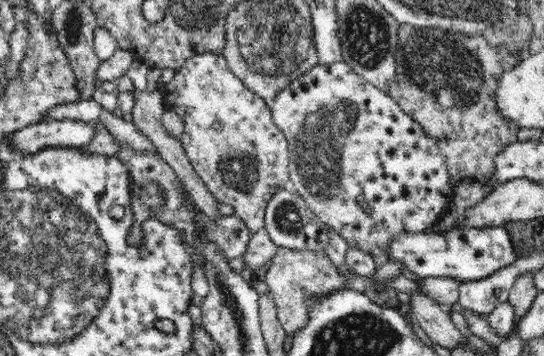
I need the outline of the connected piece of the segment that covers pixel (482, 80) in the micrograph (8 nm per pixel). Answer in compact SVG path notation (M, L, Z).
M401 24L398 33L396 51L396 73L398 82L390 86L389 96L394 99L402 111L416 120L428 136L436 142L447 158L448 174L452 186L461 179L472 179L474 183L490 181L494 172L495 158L510 143L517 140L519 129L503 118L496 105L496 90L504 72L515 68L517 58L502 48L493 48L480 35L464 37L460 33L442 33L440 29L420 29Z

